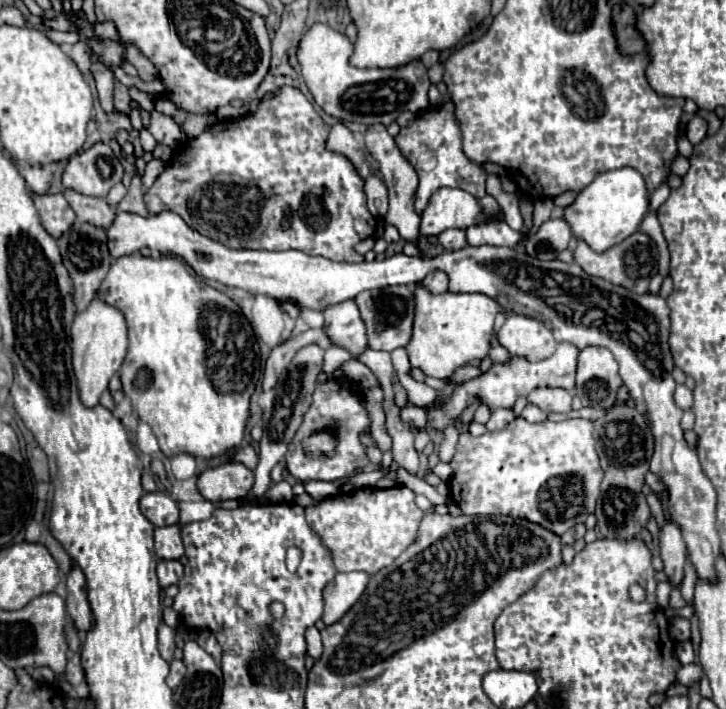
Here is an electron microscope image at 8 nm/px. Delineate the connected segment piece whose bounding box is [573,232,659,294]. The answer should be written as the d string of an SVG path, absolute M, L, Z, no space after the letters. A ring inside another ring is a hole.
M643 232L631 234L631 238L625 238L619 246L613 246L611 250L605 250L605 252L595 252L583 240L579 240L577 248L573 252L573 260L589 276L597 276L597 278L603 278L603 280L607 280L611 284L623 286L627 290L635 290L637 294L645 294L647 292L651 274L653 272L657 274L657 258L659 258L659 254L657 254L655 242L647 234L643 234Z

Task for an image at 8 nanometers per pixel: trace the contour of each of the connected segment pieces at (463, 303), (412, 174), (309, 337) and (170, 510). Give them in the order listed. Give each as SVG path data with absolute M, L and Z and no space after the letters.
M415 284L415 324L413 324L413 336L407 344L409 362L415 368L421 368L427 376L433 378L447 378L451 376L459 366L465 366L471 360L481 360L489 352L489 338L493 332L493 320L499 312L499 304L495 298L487 298L485 294L431 294L429 290L423 290L423 286Z
M369 126L365 132L365 146L367 146L367 152L373 156L373 160L379 164L379 170L385 178L387 188L389 188L389 212L385 216L385 222L393 224L399 230L401 238L405 238L411 244L417 244L417 240L421 236L419 234L421 216L415 212L415 206L413 206L415 204L415 190L419 184L415 168L407 162L407 158L403 158L399 146L395 146L395 140L393 140L393 136L389 136L385 126Z
M307 330L307 332L301 332L301 334L295 336L295 338L285 340L283 344L277 344L277 346L271 350L271 356L269 356L267 364L265 364L265 372L263 372L263 390L273 388L275 382L277 382L277 378L279 378L279 374L289 366L291 358L295 356L295 352L301 350L303 346L311 344L311 342L319 344L321 348L333 346L331 340L325 336L323 330Z
M149 492L141 498L141 510L145 518L155 526L179 524L179 506L177 502L163 492Z

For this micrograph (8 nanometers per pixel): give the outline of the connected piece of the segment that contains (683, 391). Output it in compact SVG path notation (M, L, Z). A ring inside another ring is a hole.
M677 386L675 390L675 404L681 408L681 410L689 410L693 406L693 394L687 386Z

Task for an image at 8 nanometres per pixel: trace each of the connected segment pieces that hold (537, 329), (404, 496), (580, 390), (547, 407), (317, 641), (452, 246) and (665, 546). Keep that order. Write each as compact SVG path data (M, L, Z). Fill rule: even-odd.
M509 314L499 330L499 342L513 356L523 356L527 360L549 358L557 348L551 330L547 330L543 322L523 314Z
M365 486L353 492L339 492L337 496L307 506L305 518L323 546L329 548L337 572L363 570L375 574L411 546L423 520L423 512L415 504L415 492L407 486L385 490Z
M587 346L579 352L577 364L577 396L583 406L611 408L621 388L619 364L615 356L601 346Z
M537 388L529 394L529 404L539 406L543 412L571 410L571 394L563 388Z
M313 626L313 628L309 628L307 630L307 652L309 652L309 656L313 656L315 660L319 660L321 658L321 654L323 654L323 646L321 646L321 636L319 636L319 630Z
M449 228L445 232L441 232L439 236L439 244L451 252L451 250L461 250L463 246L467 246L467 238L465 238L465 230L459 230L459 228Z
M667 520L659 532L659 546L661 558L665 564L665 574L673 584L683 580L683 562L685 562L685 542L681 530L675 522Z

